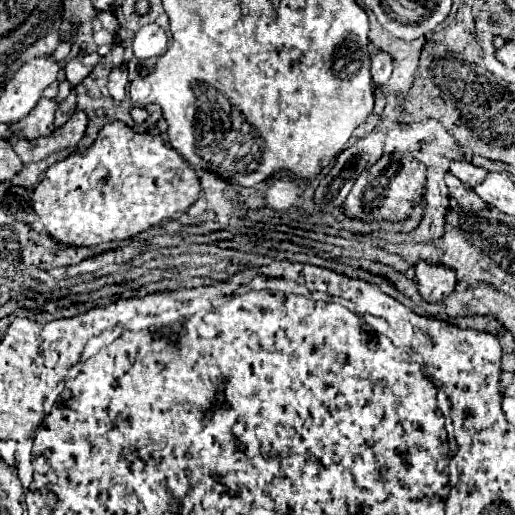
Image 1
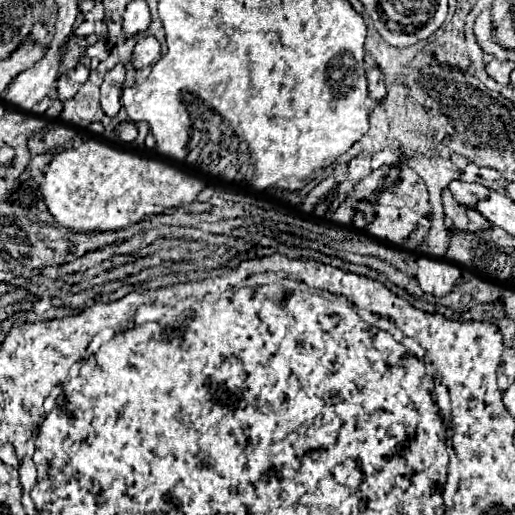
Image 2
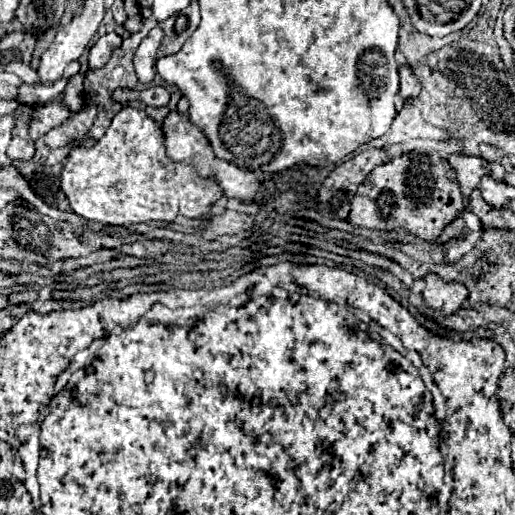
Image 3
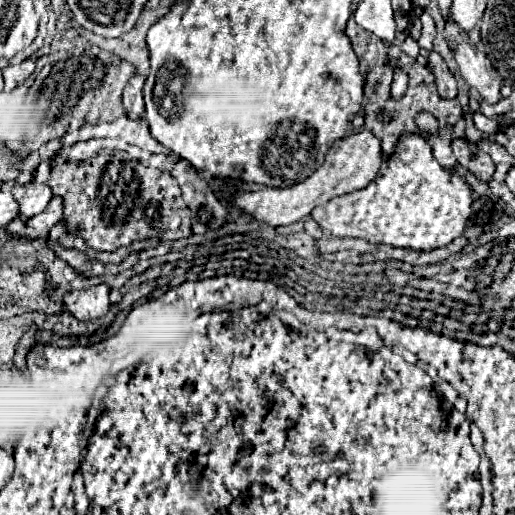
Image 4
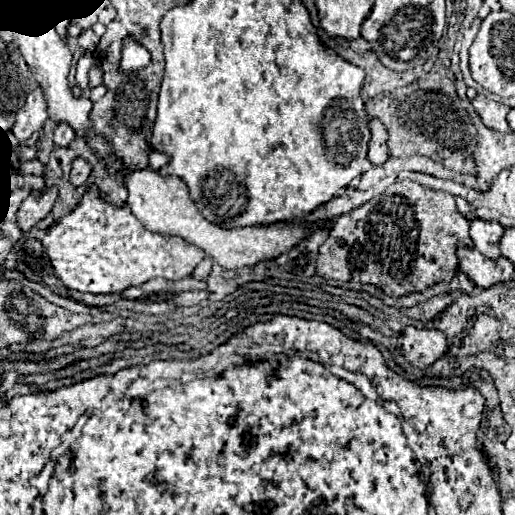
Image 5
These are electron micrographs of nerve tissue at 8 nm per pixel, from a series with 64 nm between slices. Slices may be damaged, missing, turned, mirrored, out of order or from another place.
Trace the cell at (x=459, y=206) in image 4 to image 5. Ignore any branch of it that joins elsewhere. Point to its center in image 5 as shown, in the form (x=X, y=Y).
(x=101, y=249)

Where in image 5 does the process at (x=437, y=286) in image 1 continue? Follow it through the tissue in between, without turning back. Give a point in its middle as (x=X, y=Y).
(x=422, y=348)

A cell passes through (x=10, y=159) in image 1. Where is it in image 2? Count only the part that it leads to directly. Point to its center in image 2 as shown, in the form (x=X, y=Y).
(x=16, y=129)

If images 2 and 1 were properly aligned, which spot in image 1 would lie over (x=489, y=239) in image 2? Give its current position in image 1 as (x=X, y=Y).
(x=494, y=226)

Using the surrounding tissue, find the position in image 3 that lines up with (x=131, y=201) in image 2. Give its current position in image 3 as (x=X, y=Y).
(x=145, y=199)

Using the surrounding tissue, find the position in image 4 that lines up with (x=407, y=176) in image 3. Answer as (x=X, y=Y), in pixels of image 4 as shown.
(x=129, y=180)

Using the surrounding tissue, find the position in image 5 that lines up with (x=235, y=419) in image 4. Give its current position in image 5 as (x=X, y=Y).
(x=281, y=457)

